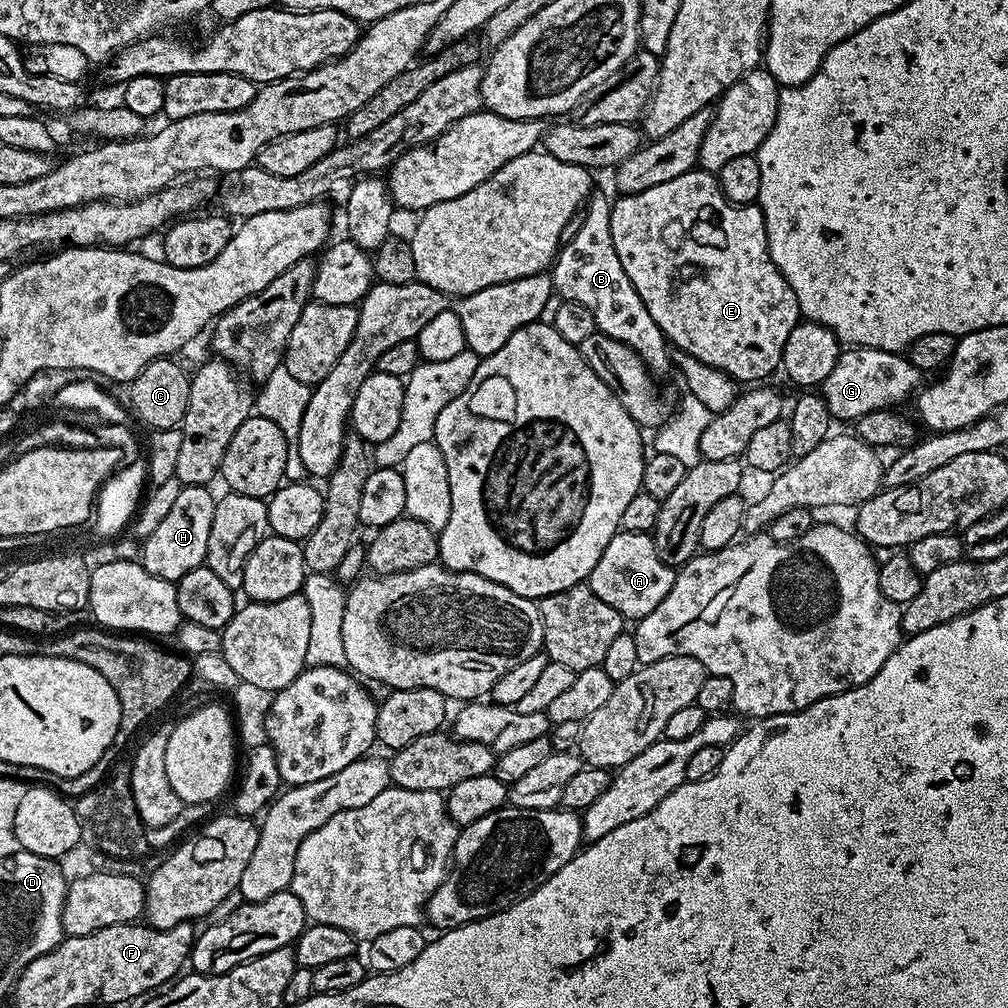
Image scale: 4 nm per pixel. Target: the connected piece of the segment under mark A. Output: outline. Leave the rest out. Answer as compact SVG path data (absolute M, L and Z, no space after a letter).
M621 530L614 538L610 538L610 546L602 550L602 558L598 558L598 566L594 566L586 583L590 590L594 590L594 594L598 594L598 598L602 598L602 602L614 606L614 610L618 610L621 616L629 621L639 622L643 616L650 614L650 610L654 610L654 606L658 606L658 602L662 602L662 598L666 598L666 594L670 594L670 586L674 586L676 573L677 569L673 565L662 562L655 539L649 533L634 534Z

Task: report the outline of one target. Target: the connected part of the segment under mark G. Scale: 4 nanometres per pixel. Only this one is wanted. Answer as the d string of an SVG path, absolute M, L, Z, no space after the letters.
M848 346L841 351L834 370L826 374L822 397L833 421L855 422L872 411L895 409L903 400L911 401L921 387L922 373L912 365L907 355L877 348Z

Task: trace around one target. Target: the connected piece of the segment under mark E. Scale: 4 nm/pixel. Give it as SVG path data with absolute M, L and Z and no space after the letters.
M703 170L681 174L670 182L629 196L621 195L619 199L614 208L622 233L626 274L630 274L638 298L646 302L650 318L658 322L669 345L680 348L676 350L683 355L698 358L698 362L706 362L706 366L722 370L737 382L767 381L764 379L781 367L786 338L802 317L790 282L782 278L770 258L766 222L759 204L730 203L722 194L719 179Z

